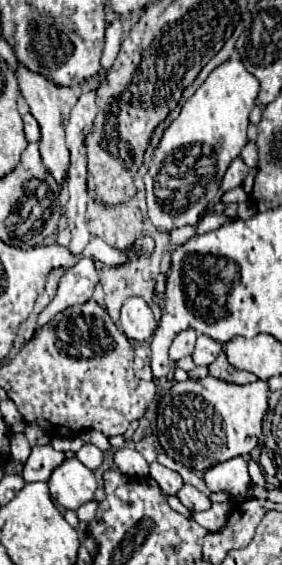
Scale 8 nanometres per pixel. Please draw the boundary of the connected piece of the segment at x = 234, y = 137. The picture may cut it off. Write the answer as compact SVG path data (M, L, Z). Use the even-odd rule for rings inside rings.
M230 58L214 68L194 96L186 100L180 116L164 132L144 176L148 216L158 230L170 232L178 226L194 226L200 212L216 198L226 166L246 146L248 114L254 108L258 90L258 78L240 60Z

